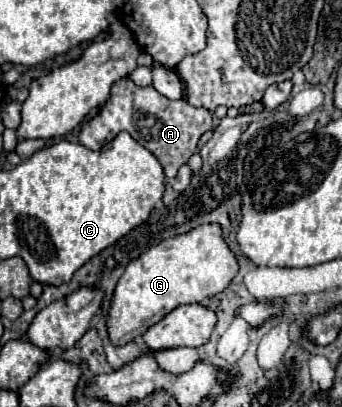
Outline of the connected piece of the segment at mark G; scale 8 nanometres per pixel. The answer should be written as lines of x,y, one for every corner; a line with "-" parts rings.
204,224
188,234
162,240
132,260
118,280
106,318
112,346
132,342
182,304
200,304
206,298
224,292
236,272
238,262
224,242
222,228
218,224

